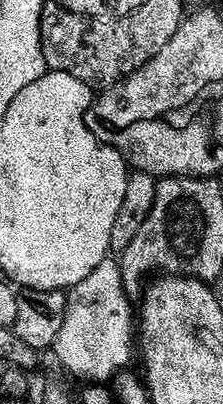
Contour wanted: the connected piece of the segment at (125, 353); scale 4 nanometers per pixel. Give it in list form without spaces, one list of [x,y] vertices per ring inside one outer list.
[[[114,258],[104,260],[98,270],[68,292],[66,318],[52,348],[76,377],[104,384],[129,367],[127,365],[132,358],[130,342],[134,340],[134,312],[131,312],[128,300],[119,261]]]

